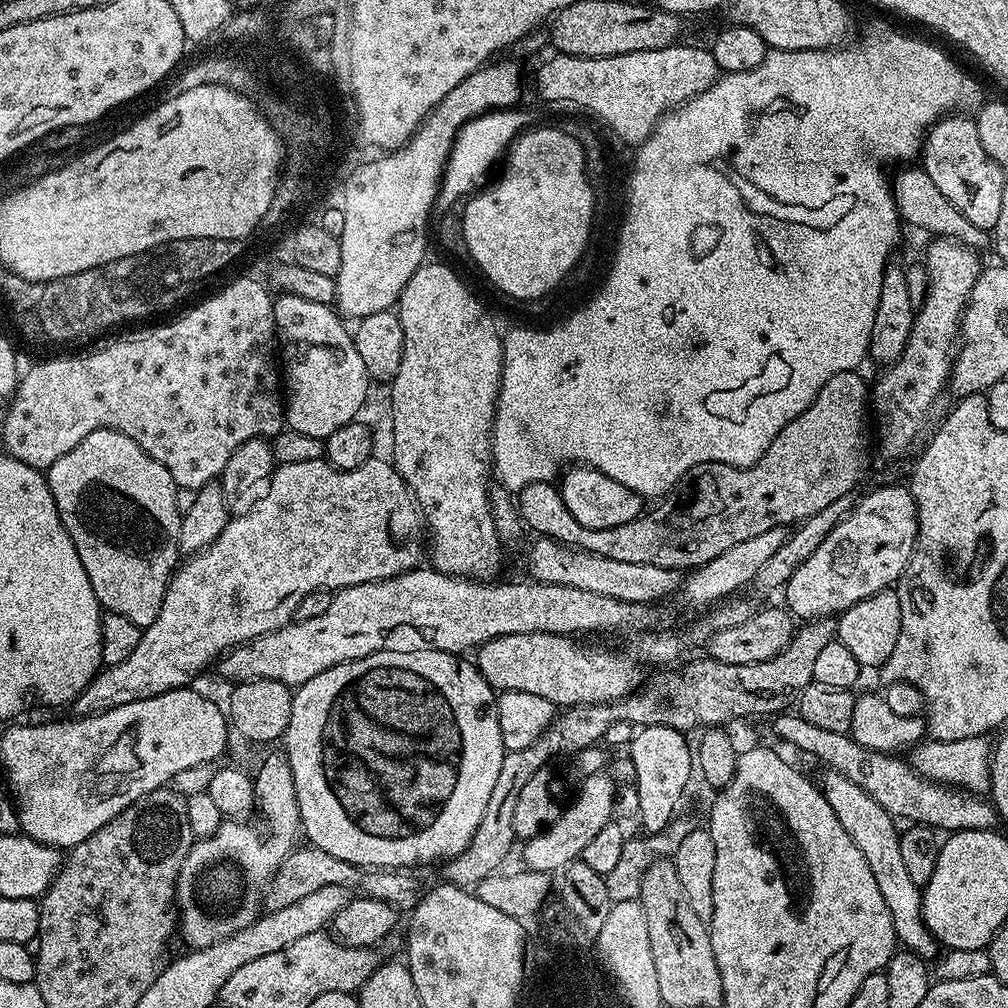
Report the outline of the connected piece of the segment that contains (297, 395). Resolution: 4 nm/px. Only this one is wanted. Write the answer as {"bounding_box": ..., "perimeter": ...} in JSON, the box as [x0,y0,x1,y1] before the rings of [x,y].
{"bounding_box":[273,294,370,440],"perimeter":[[[280,294],[273,299],[274,322],[278,356],[282,361],[282,416],[287,427],[298,434],[310,434],[310,438],[327,440],[334,430],[353,423],[360,412],[360,407],[370,400],[370,377],[362,357],[352,341],[349,325],[338,315],[335,307],[322,302],[310,302]]]}

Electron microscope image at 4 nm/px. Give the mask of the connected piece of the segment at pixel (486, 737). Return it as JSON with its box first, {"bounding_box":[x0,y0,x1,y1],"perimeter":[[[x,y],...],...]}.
{"bounding_box":[286,647,506,870],"perimeter":[[[419,647],[409,652],[375,652],[366,658],[335,664],[330,666],[330,670],[322,670],[322,674],[299,685],[292,694],[286,733],[286,759],[294,778],[303,835],[308,835],[307,843],[311,847],[326,850],[326,854],[334,854],[334,858],[342,858],[342,862],[350,862],[365,870],[408,870],[411,864],[428,864],[431,860],[444,862],[466,850],[485,813],[506,753],[502,742],[502,726],[498,726],[497,693],[486,682],[475,663],[468,658],[457,659],[453,653],[437,648]]]}

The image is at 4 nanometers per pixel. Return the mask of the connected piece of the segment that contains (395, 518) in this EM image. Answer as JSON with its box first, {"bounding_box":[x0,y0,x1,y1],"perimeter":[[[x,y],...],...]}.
{"bounding_box":[70,458,422,717],"perimeter":[[[324,458],[311,460],[310,462],[290,462],[289,464],[279,465],[273,471],[272,479],[268,481],[262,495],[256,498],[261,498],[261,500],[253,499],[251,501],[253,504],[241,516],[233,515],[229,519],[227,526],[218,534],[218,538],[213,544],[208,545],[207,548],[198,553],[189,555],[185,559],[188,561],[185,564],[183,561],[177,567],[176,571],[172,573],[172,579],[168,581],[168,589],[164,595],[162,610],[158,610],[158,618],[154,618],[154,622],[150,622],[150,626],[141,631],[138,646],[130,653],[130,658],[126,658],[126,662],[109,664],[103,670],[97,672],[96,677],[82,690],[82,694],[78,694],[76,699],[72,701],[70,705],[71,711],[76,711],[73,713],[77,717],[94,716],[97,712],[105,712],[118,706],[126,706],[130,702],[154,698],[158,694],[166,694],[175,688],[191,685],[193,683],[192,676],[198,675],[211,660],[212,663],[219,661],[225,652],[237,648],[239,644],[245,644],[246,641],[254,640],[257,636],[265,636],[282,626],[293,623],[298,602],[302,602],[302,598],[306,598],[306,594],[321,590],[349,588],[350,586],[358,586],[375,580],[389,580],[391,576],[400,576],[403,572],[410,572],[417,567],[421,563],[420,552],[422,556],[422,536],[421,533],[420,536],[416,533],[418,505],[410,495],[408,485],[404,483],[404,479],[396,472],[395,467],[387,459],[384,460],[373,458],[362,462],[362,466],[345,472],[328,463],[327,459]]]}

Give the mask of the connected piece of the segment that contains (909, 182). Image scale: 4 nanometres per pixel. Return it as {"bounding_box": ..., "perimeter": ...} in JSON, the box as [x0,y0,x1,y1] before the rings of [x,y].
{"bounding_box":[890,166,990,250],"perimeter":[[[904,166],[900,173],[890,180],[890,187],[892,190],[892,197],[896,203],[896,209],[900,211],[901,221],[905,225],[908,224],[912,228],[921,228],[924,232],[929,232],[929,237],[939,238],[941,240],[956,240],[959,244],[966,244],[970,248],[977,250],[987,249],[990,244],[990,236],[987,231],[978,226],[974,226],[974,222],[969,222],[959,210],[954,210],[954,206],[950,206],[950,201],[942,195],[942,190],[938,190],[938,186],[934,186],[934,182],[930,182],[930,174],[924,172],[923,167],[916,166],[916,168],[908,168],[912,166]]]}

